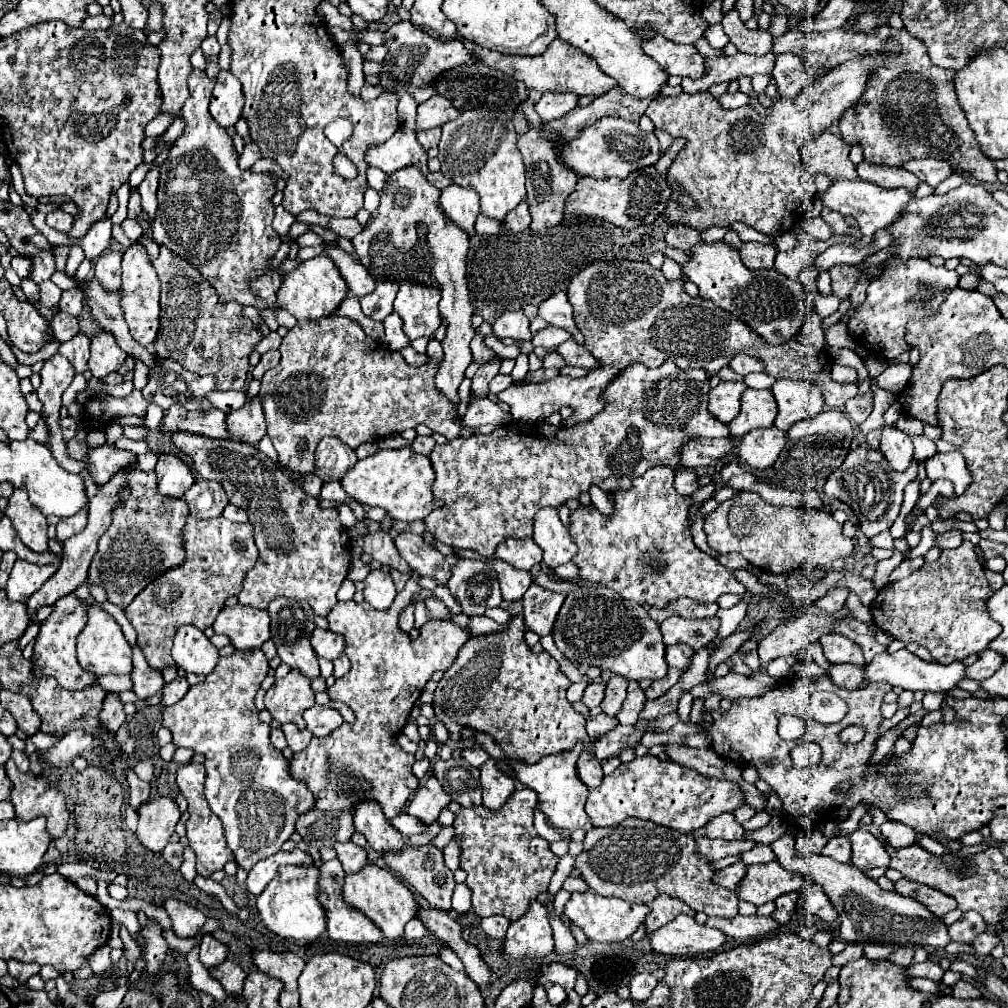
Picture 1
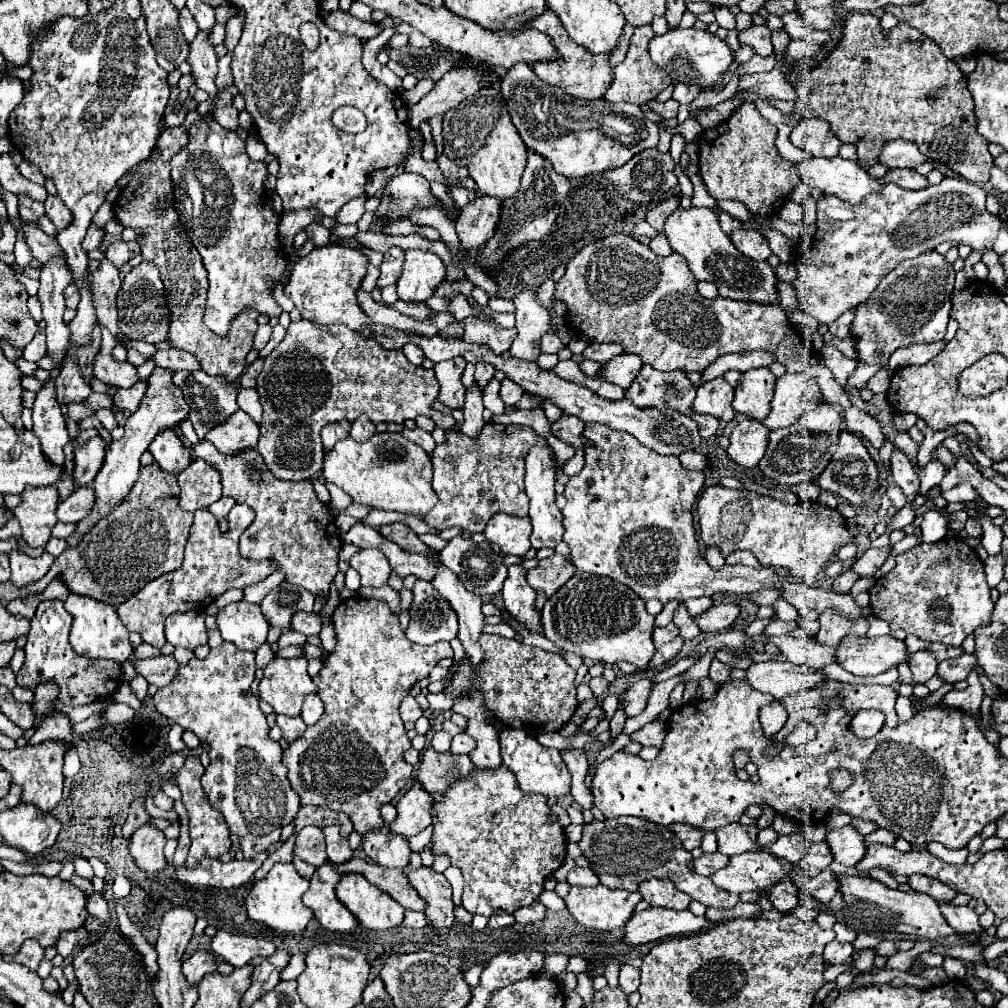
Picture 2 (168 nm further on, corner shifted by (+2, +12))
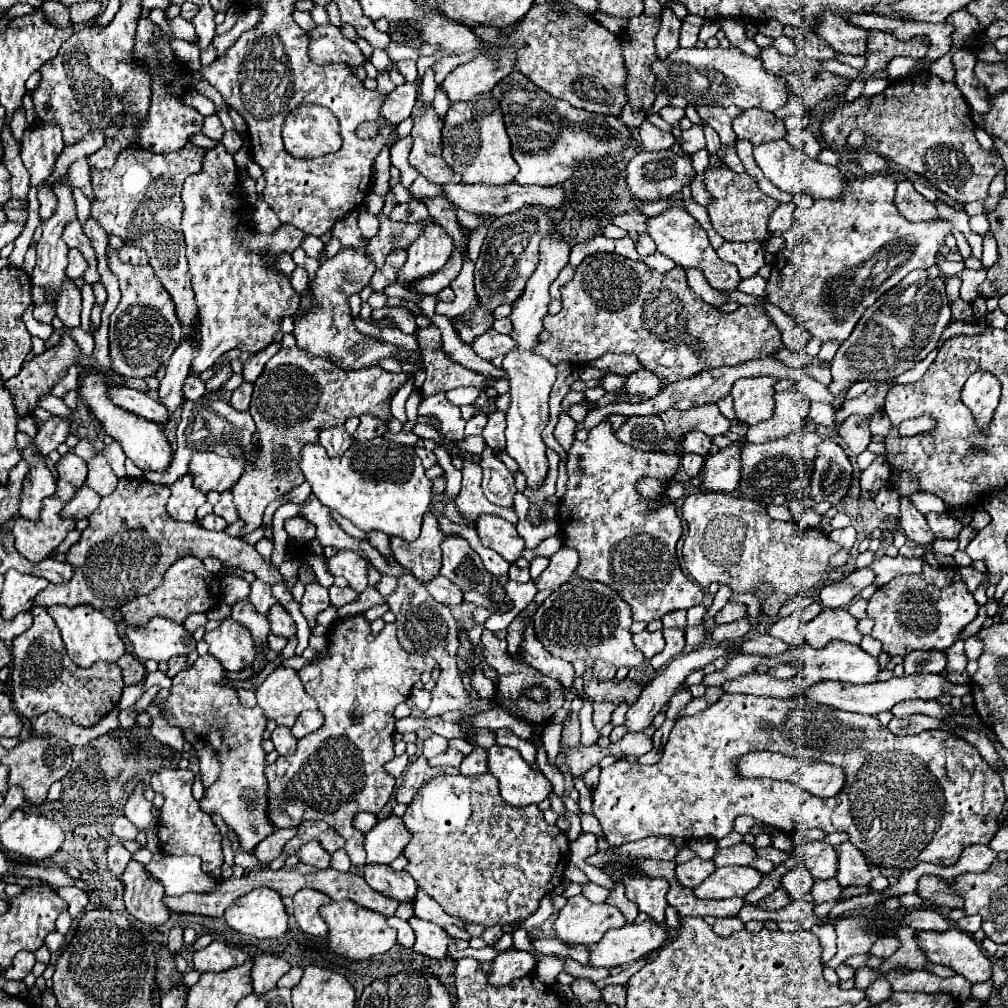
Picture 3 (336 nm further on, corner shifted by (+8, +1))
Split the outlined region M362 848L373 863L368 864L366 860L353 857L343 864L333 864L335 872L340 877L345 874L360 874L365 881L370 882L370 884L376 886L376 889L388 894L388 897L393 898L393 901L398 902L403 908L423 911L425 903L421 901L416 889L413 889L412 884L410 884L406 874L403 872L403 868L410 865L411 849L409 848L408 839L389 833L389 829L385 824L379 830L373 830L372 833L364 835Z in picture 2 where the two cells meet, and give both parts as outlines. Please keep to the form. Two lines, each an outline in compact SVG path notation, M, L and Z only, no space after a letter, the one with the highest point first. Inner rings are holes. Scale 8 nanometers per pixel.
M386 824L379 830L364 835L362 848L373 863L383 868L403 869L410 865L408 839L389 833Z
M357 857L343 864L333 864L333 869L340 877L345 874L360 874L365 881L388 894L388 897L405 909L423 911L425 908L425 903L421 901L416 889L413 889L403 869L383 868Z

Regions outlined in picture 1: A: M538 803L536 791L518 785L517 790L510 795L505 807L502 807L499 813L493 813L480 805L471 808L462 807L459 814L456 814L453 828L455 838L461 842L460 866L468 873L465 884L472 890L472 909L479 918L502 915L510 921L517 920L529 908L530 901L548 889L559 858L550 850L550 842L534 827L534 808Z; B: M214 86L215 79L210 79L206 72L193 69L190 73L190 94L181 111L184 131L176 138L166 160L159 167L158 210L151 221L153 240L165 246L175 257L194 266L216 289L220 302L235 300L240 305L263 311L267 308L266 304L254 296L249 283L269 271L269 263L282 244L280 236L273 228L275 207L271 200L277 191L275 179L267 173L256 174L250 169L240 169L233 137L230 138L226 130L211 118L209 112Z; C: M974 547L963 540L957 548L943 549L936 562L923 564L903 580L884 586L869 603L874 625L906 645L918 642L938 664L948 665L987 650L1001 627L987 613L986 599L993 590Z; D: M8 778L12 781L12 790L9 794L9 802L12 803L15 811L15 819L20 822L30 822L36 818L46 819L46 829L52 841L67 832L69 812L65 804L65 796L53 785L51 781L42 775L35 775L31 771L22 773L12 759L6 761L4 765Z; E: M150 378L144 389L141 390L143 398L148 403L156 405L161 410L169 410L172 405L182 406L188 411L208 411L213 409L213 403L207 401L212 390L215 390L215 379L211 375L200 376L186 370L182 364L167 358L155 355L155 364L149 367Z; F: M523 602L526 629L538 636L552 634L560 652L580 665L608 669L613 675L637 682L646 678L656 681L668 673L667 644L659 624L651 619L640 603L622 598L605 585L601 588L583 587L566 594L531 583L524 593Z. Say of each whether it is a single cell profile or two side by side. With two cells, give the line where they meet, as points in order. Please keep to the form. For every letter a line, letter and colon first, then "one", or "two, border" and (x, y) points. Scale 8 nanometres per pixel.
A: one
B: one
C: one
D: one
E: one
F: two, border (567, 594), (553, 623), (552, 633)

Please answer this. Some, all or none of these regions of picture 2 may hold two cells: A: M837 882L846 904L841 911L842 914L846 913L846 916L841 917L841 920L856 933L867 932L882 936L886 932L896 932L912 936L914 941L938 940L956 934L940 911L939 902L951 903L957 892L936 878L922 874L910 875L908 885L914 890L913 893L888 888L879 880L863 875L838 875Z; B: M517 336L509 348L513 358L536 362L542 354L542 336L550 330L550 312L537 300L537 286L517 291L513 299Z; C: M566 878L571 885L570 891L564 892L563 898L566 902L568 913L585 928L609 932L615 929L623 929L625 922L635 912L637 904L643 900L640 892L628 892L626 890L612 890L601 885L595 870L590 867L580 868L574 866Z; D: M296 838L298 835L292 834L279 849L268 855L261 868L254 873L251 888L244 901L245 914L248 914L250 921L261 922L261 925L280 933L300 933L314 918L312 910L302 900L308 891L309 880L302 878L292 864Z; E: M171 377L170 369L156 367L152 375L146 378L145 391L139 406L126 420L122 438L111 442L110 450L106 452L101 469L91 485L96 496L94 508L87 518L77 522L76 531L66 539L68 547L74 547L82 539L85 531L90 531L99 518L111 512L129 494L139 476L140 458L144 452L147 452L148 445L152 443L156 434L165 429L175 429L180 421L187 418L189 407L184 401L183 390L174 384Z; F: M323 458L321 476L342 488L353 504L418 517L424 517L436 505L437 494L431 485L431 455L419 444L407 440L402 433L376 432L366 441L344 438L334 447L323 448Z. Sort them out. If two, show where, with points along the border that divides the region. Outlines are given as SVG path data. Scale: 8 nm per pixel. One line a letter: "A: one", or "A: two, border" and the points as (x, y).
A: two, border (914, 891), (927, 893), (938, 903)
B: one
C: two, border (600, 885), (585, 886), (571, 886)
D: two, border (291, 863), (278, 861), (264, 877), (251, 885)
E: one
F: one

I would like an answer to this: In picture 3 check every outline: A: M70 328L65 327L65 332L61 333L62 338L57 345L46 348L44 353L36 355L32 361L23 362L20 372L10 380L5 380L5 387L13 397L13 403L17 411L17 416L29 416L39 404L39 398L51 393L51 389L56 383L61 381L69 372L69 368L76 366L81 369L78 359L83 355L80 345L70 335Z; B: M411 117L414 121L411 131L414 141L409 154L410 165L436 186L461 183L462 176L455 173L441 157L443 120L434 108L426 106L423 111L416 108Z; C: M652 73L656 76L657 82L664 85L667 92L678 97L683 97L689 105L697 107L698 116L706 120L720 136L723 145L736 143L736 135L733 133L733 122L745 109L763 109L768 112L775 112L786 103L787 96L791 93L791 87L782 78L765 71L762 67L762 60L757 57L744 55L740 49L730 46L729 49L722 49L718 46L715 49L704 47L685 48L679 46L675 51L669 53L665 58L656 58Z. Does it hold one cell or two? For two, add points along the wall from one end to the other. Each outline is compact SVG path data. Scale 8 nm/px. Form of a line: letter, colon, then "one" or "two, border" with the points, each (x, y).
A: one
B: one
C: two, border (697, 107), (701, 105), (721, 107), (735, 105), (742, 110)

